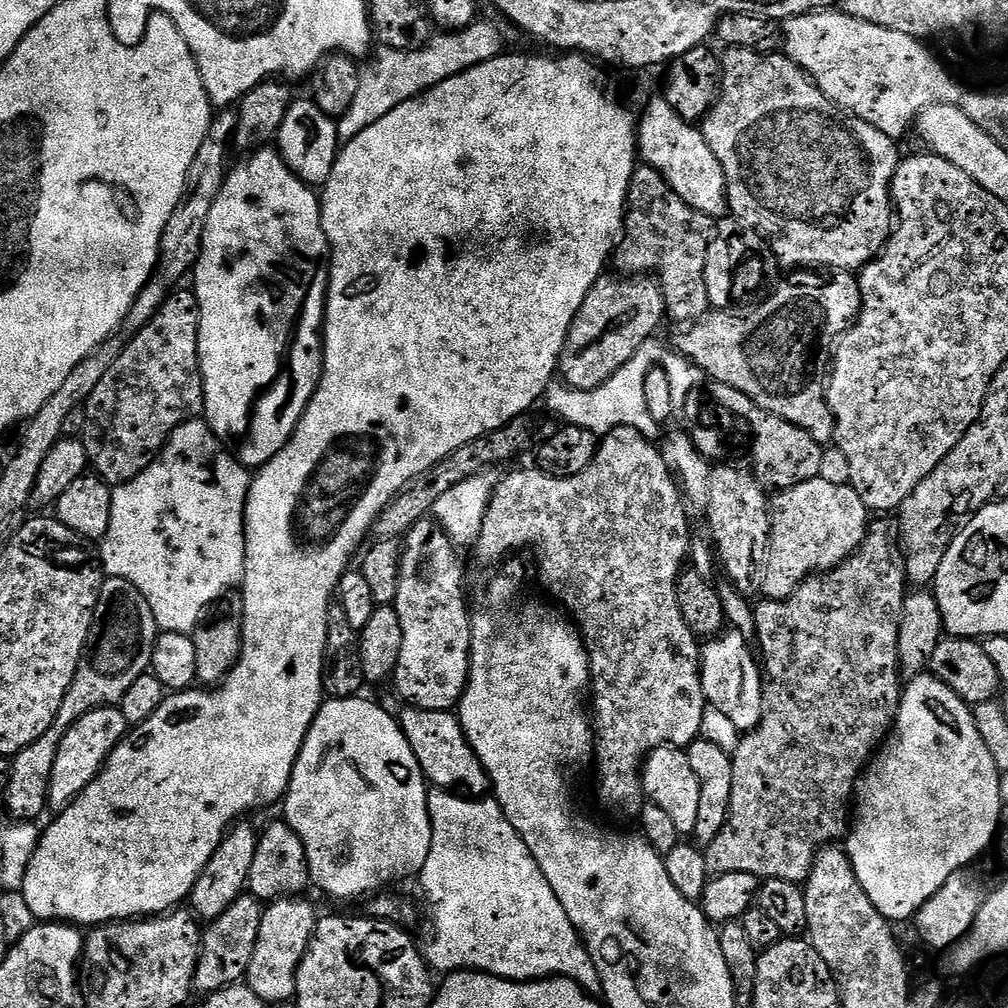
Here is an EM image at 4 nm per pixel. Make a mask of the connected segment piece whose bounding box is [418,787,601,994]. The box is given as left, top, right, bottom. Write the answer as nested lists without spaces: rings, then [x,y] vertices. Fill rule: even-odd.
[[[433,787],[428,794],[428,809],[430,810],[430,822],[432,823],[432,841],[430,842],[430,858],[426,858],[426,866],[420,871],[418,883],[424,887],[424,896],[428,899],[428,904],[432,907],[432,937],[428,940],[428,945],[423,945],[422,955],[428,961],[429,969],[437,973],[451,974],[454,972],[485,972],[491,976],[501,976],[503,980],[546,980],[553,976],[565,976],[575,984],[580,985],[585,992],[596,994],[601,991],[600,975],[594,966],[592,956],[588,953],[581,940],[579,932],[570,922],[566,910],[562,910],[562,902],[558,902],[558,894],[546,882],[546,874],[534,862],[526,842],[510,826],[502,806],[494,798],[465,798],[460,794],[453,794],[451,791]]]

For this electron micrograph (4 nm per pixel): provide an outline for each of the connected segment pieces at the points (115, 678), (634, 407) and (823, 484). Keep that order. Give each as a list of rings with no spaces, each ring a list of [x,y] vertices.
[[[108,576],[100,588],[98,606],[94,610],[94,622],[88,635],[88,647],[80,659],[74,682],[62,698],[62,706],[46,734],[38,738],[11,761],[12,774],[2,804],[8,807],[11,819],[16,822],[36,822],[48,808],[50,770],[54,770],[54,758],[62,738],[82,714],[90,714],[95,708],[107,708],[121,703],[131,686],[152,667],[152,655],[156,645],[158,629],[150,605],[142,598],[142,590],[126,578]]]
[[[653,338],[646,341],[642,347],[614,374],[606,383],[590,390],[578,390],[569,388],[563,382],[556,382],[549,387],[546,393],[546,404],[553,408],[564,424],[582,426],[586,430],[595,432],[597,437],[603,438],[615,428],[630,426],[638,429],[641,434],[649,438],[656,438],[661,435],[661,421],[654,419],[650,410],[646,408],[646,376],[653,372],[654,366],[664,356],[664,344],[660,338]]]
[[[815,476],[810,482],[777,491],[770,500],[772,537],[763,595],[770,600],[785,600],[809,576],[829,572],[855,556],[868,537],[870,509],[852,489],[851,483],[839,484]]]

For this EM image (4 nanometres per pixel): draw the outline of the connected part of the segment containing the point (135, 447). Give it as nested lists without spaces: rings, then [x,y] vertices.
[[[173,291],[154,319],[125,343],[122,354],[116,359],[114,366],[106,370],[106,378],[98,382],[94,394],[90,394],[88,403],[84,405],[86,426],[82,439],[88,463],[91,471],[109,486],[125,484],[138,478],[138,474],[142,474],[142,470],[146,470],[146,466],[156,460],[174,430],[203,413],[204,379],[198,350],[200,302],[195,291],[180,291]]]

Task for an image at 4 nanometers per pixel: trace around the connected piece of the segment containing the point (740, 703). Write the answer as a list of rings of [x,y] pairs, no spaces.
[[[728,630],[707,641],[701,649],[700,677],[704,699],[711,707],[721,710],[741,732],[755,729],[764,713],[762,670],[748,644],[747,637],[740,632]]]

